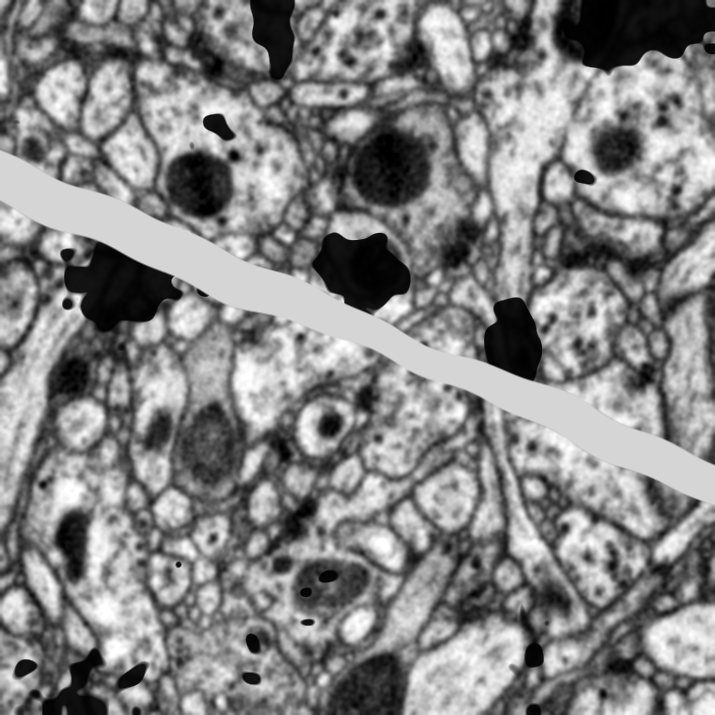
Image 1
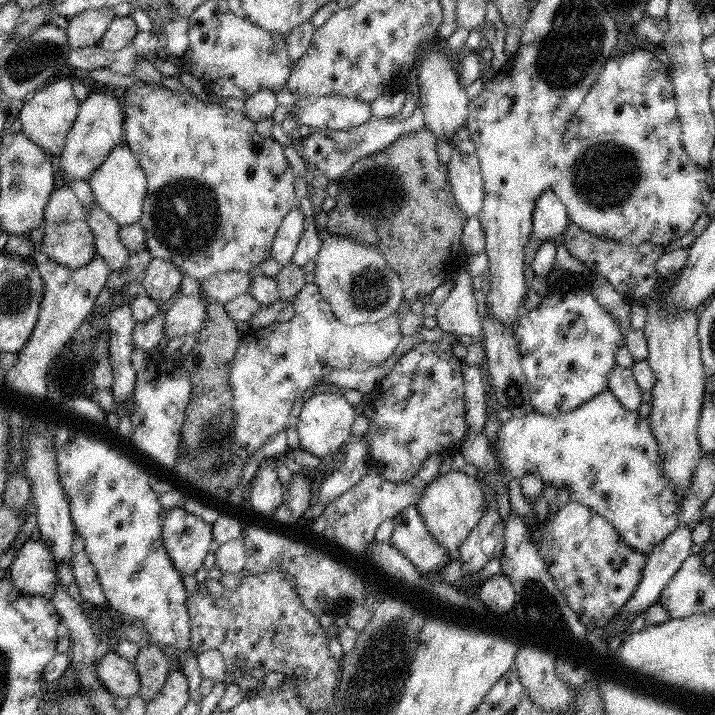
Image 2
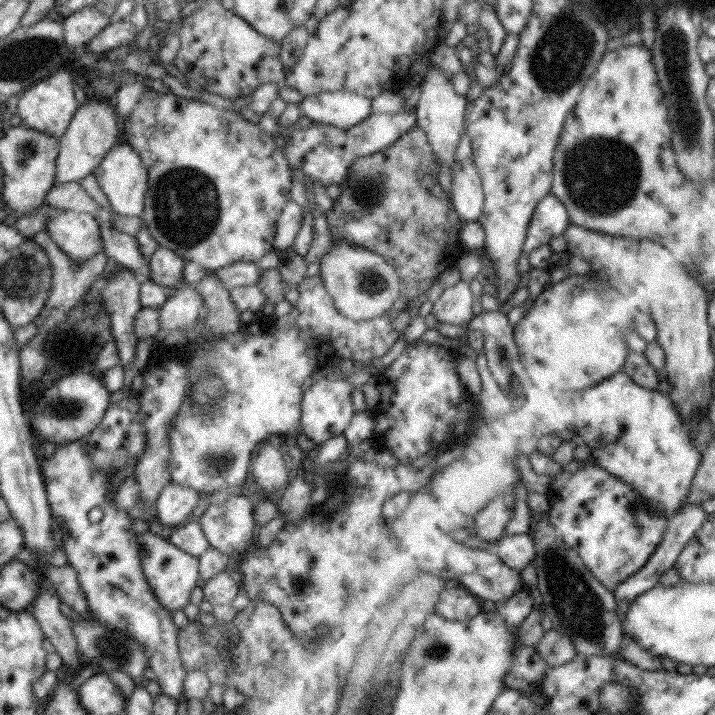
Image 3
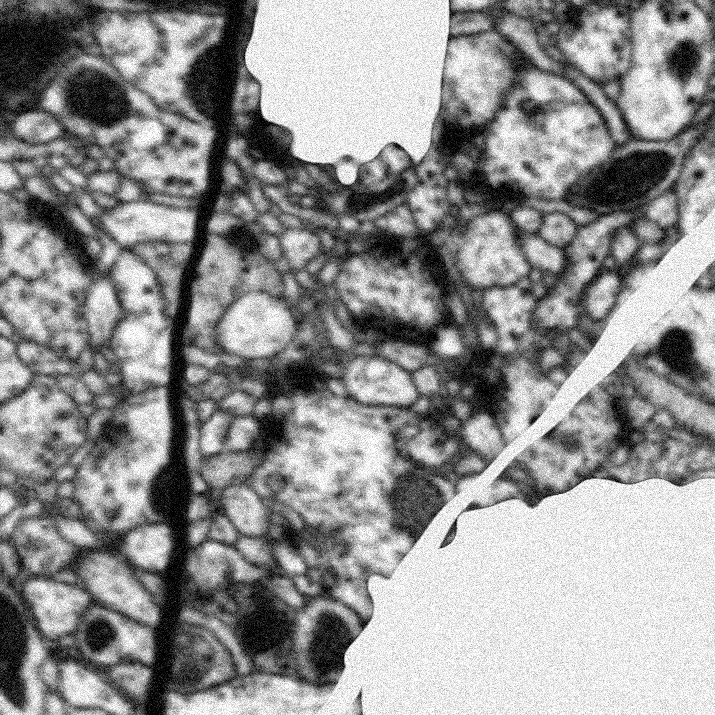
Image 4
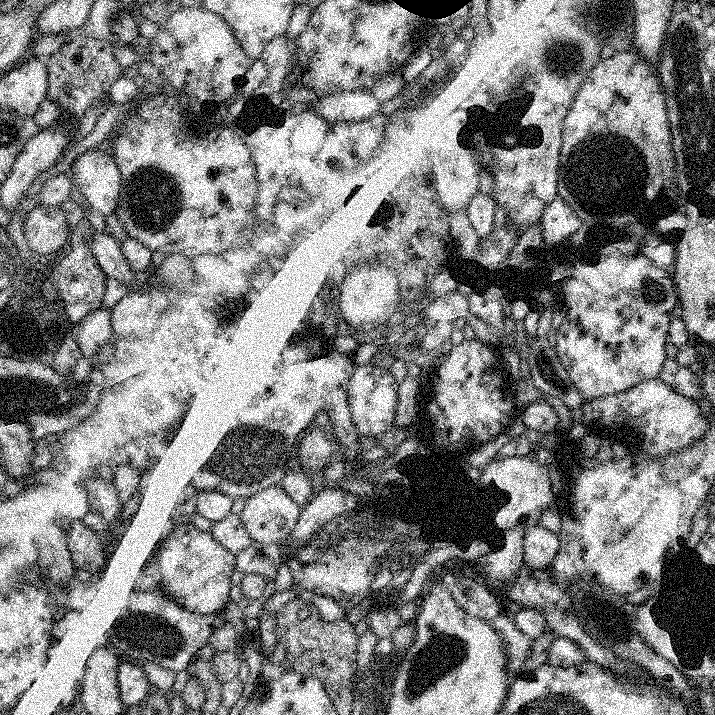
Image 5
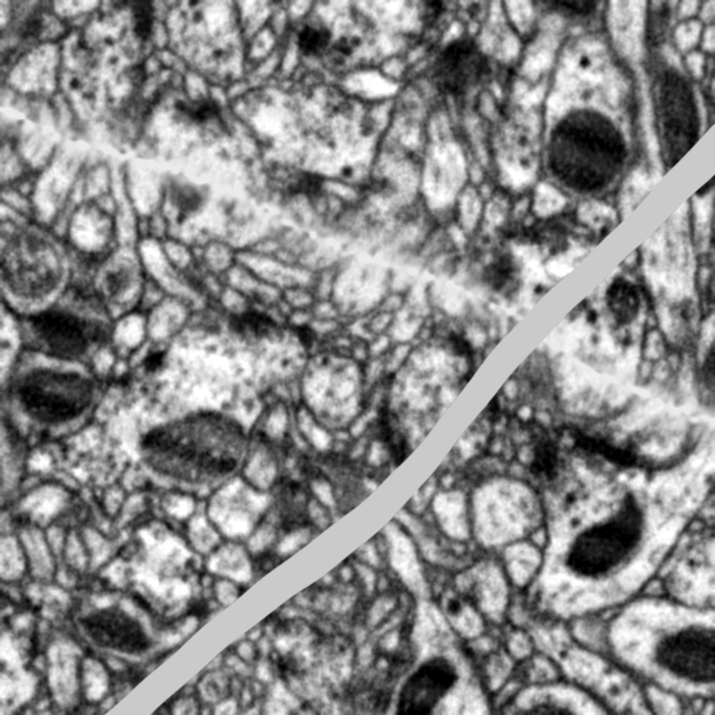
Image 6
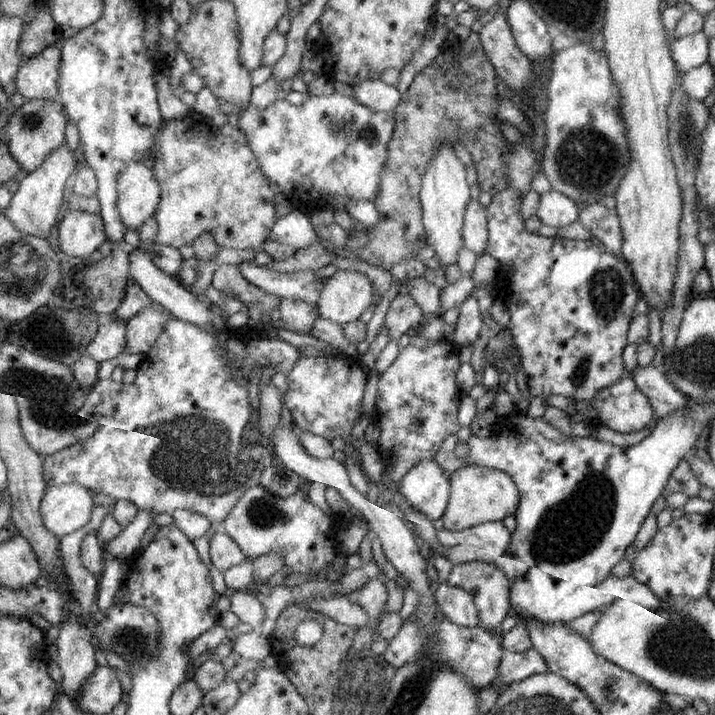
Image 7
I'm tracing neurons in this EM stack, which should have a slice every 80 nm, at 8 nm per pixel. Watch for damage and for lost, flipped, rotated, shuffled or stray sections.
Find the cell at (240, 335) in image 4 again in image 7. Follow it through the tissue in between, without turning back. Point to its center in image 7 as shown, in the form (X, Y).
(347, 294)

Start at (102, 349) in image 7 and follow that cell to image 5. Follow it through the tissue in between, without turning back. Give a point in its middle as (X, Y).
(99, 327)

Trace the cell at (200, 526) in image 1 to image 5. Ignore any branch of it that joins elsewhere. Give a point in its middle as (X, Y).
(271, 515)

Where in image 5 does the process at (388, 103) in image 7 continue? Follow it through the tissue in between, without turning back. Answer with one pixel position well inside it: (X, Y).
(346, 106)

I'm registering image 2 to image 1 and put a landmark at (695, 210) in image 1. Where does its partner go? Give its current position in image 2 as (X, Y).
(681, 241)

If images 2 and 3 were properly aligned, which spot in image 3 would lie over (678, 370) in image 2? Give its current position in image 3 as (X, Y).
(688, 353)

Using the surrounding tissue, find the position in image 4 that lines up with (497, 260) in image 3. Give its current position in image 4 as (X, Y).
(255, 192)

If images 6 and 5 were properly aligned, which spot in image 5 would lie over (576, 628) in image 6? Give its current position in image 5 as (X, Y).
(592, 613)

